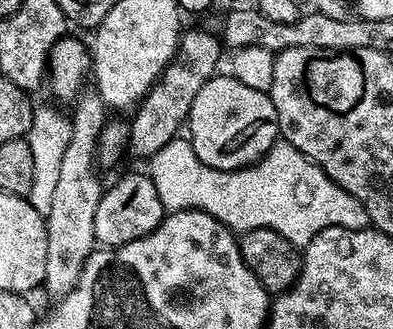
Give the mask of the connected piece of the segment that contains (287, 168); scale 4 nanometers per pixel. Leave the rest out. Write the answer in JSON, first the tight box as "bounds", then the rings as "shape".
{"bounds":[152,135,370,247],"shape":[[[178,135],[156,151],[152,163],[154,163],[152,176],[163,207],[174,205],[171,213],[179,213],[185,209],[199,209],[212,215],[238,235],[256,227],[268,227],[284,235],[284,239],[288,239],[293,245],[305,247],[316,234],[328,227],[364,229],[370,225],[370,217],[355,197],[348,195],[348,191],[344,191],[344,187],[336,184],[315,161],[308,160],[304,154],[296,151],[296,147],[281,139],[275,141],[274,146],[254,164],[245,165],[242,169],[224,171],[200,163],[189,140],[185,136]]]}

